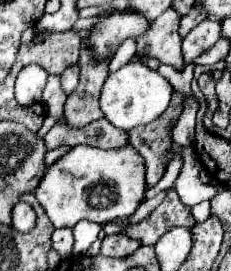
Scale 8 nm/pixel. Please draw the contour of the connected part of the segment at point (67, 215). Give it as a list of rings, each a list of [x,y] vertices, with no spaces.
[[[75,145],[55,165],[47,169],[43,181],[33,191],[47,217],[59,227],[73,227],[81,219],[95,221],[99,225],[135,213],[145,197],[145,161],[129,145],[117,151],[105,151],[89,145]]]

